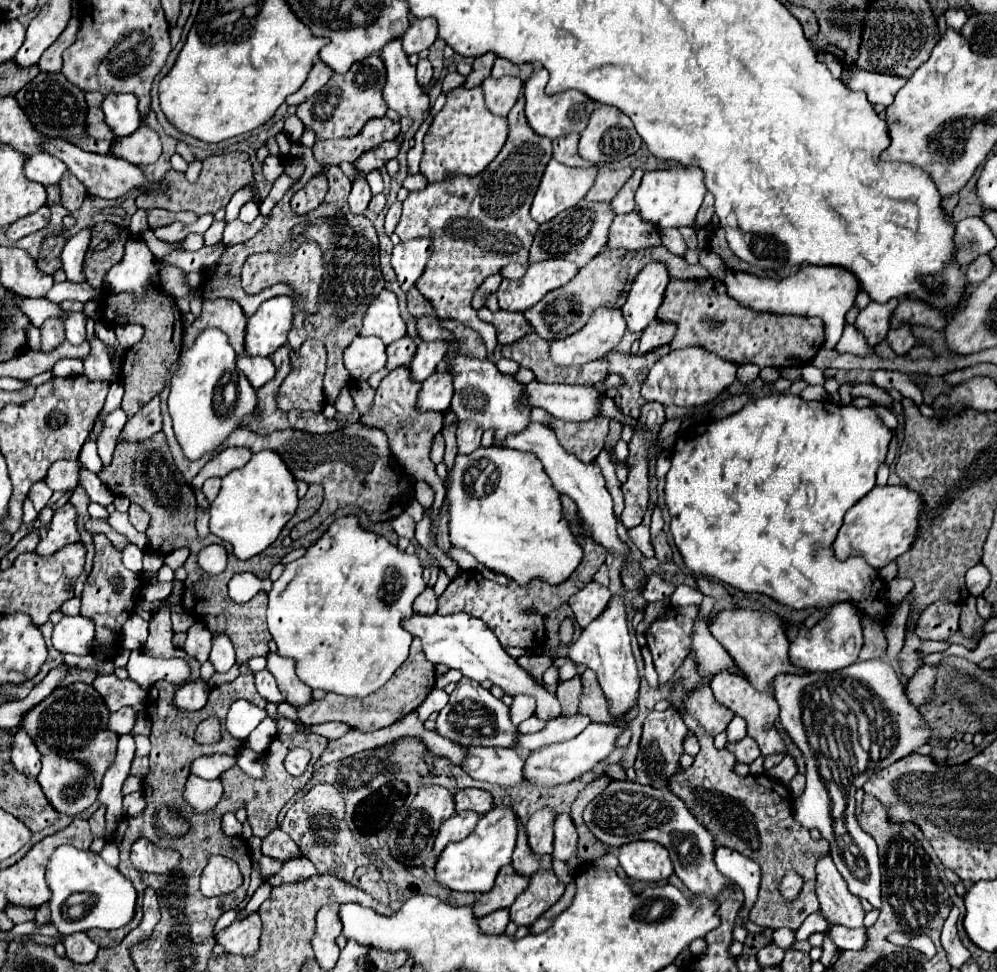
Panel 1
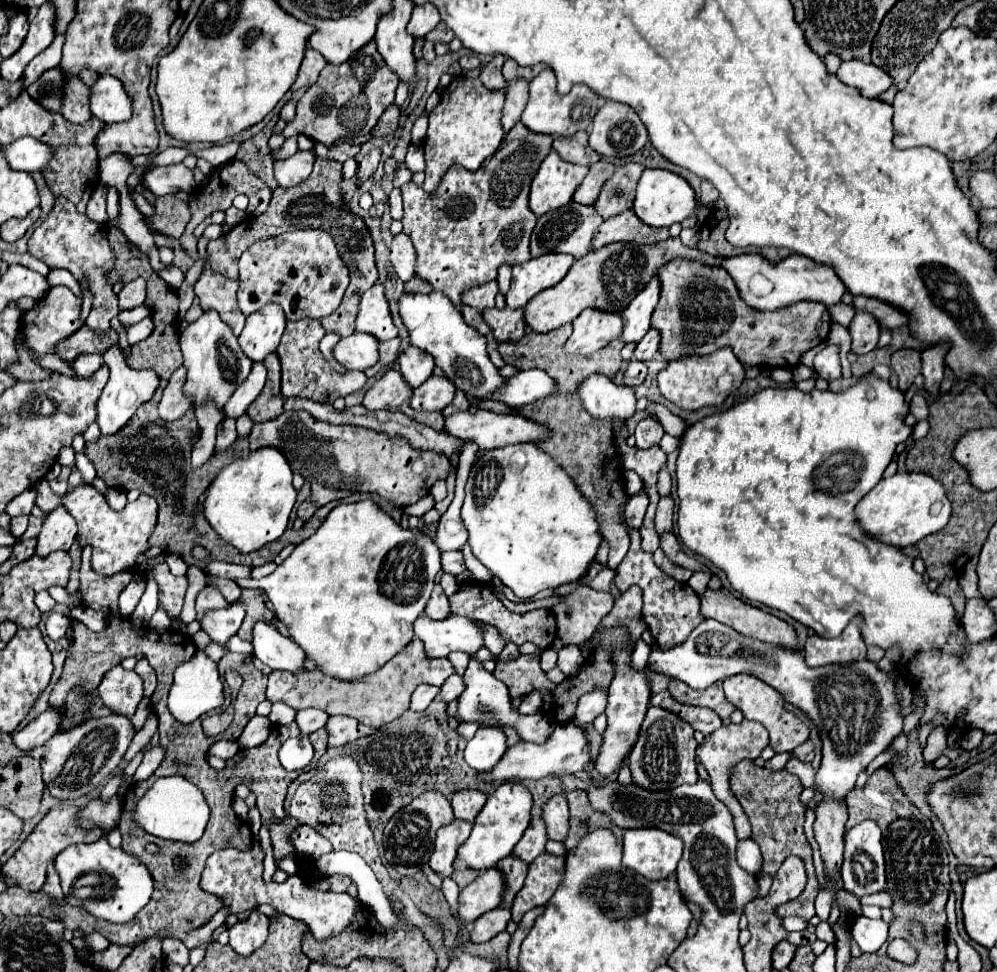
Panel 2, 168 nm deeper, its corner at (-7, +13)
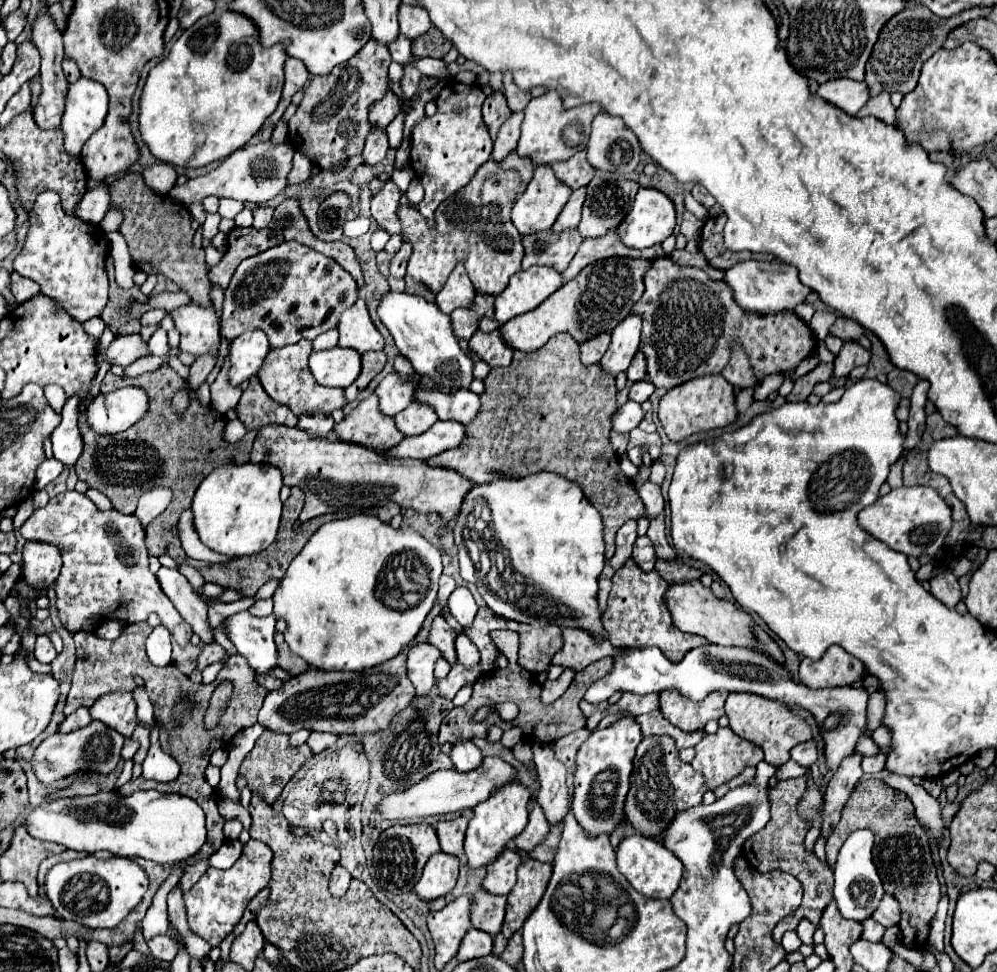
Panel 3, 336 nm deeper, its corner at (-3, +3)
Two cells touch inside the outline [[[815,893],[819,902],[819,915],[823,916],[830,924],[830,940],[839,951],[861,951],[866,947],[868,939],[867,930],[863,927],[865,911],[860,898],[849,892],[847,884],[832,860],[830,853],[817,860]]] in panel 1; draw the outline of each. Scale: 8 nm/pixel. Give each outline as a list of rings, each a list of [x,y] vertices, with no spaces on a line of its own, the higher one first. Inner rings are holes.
[[[830,853],[817,860],[815,893],[819,915],[830,925],[857,929],[863,927],[865,911],[860,898],[849,892],[847,884],[832,860]]]
[[[830,925],[830,928],[830,940],[835,943],[839,951],[861,951],[866,947],[868,934],[864,927],[852,929]]]

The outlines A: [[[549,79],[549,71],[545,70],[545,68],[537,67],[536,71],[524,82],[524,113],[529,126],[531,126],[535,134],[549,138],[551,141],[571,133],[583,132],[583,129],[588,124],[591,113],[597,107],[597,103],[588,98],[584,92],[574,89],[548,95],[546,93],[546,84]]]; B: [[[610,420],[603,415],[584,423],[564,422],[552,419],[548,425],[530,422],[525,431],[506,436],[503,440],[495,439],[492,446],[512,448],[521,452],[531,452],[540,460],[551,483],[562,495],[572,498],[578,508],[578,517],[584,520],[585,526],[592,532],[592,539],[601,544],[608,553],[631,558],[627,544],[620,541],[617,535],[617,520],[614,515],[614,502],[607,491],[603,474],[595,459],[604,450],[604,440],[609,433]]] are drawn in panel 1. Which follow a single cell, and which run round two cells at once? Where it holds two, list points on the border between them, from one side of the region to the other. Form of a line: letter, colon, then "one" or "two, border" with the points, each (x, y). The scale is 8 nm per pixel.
A: one
B: two, border (548, 425), (556, 436), (558, 443), (566, 451), (572, 453), (585, 463), (594, 461)

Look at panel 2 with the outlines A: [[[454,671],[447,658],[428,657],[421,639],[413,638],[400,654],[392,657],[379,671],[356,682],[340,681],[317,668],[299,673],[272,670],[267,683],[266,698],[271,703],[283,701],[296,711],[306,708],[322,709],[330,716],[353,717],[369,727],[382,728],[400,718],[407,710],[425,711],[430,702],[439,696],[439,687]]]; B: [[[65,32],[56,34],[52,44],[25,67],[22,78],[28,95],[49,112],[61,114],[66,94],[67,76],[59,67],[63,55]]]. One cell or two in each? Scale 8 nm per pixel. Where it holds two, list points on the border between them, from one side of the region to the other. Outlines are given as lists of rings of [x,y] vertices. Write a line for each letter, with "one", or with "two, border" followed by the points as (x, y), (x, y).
A: two, border (438, 688), (435, 685), (419, 685), (410, 695), (409, 709)
B: two, border (58, 66), (46, 69), (24, 88)

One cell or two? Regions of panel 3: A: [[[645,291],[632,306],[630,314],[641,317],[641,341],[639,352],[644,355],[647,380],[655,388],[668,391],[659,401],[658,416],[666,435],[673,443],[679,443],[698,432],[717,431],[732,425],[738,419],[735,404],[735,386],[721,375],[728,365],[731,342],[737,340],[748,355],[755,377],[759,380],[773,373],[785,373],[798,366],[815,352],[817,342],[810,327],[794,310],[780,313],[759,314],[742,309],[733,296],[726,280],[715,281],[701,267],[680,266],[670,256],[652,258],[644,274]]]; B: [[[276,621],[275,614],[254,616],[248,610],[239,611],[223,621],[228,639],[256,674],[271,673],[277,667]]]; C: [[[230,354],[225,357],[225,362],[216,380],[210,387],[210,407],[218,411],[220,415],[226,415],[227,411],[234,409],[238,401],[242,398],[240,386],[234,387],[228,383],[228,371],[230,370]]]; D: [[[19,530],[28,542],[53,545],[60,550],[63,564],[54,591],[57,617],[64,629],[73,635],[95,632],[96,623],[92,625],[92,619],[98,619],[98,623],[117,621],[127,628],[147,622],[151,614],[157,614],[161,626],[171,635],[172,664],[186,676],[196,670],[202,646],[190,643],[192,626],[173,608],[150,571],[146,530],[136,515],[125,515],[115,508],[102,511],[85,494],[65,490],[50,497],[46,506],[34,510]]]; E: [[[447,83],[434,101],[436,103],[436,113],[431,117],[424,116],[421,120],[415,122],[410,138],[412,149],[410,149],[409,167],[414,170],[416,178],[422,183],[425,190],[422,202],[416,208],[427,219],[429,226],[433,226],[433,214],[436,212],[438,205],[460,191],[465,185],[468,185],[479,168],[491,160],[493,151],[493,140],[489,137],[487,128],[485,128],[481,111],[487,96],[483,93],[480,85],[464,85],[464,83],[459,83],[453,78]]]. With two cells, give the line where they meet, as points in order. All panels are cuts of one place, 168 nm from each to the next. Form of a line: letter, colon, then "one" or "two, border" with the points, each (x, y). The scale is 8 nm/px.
A: two, border (720, 374), (700, 376), (684, 381), (667, 390)
B: one
C: one
D: one
E: one

